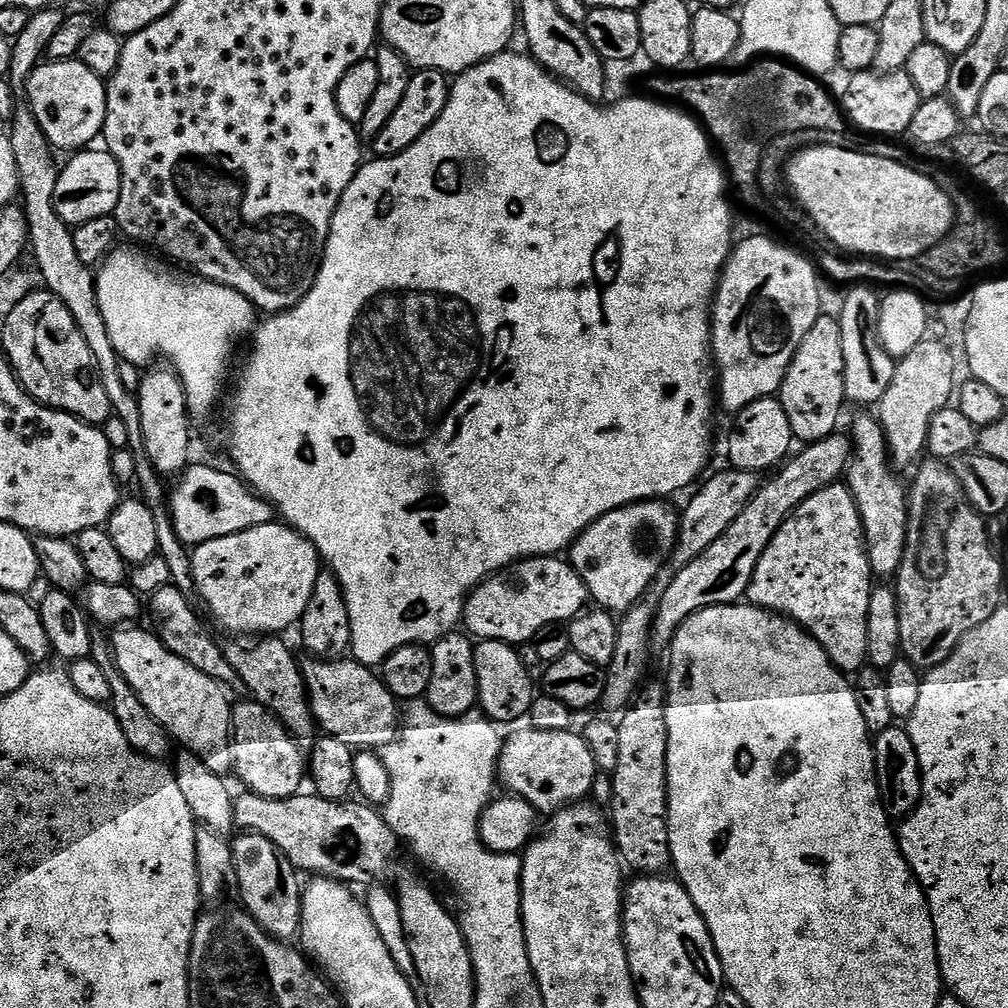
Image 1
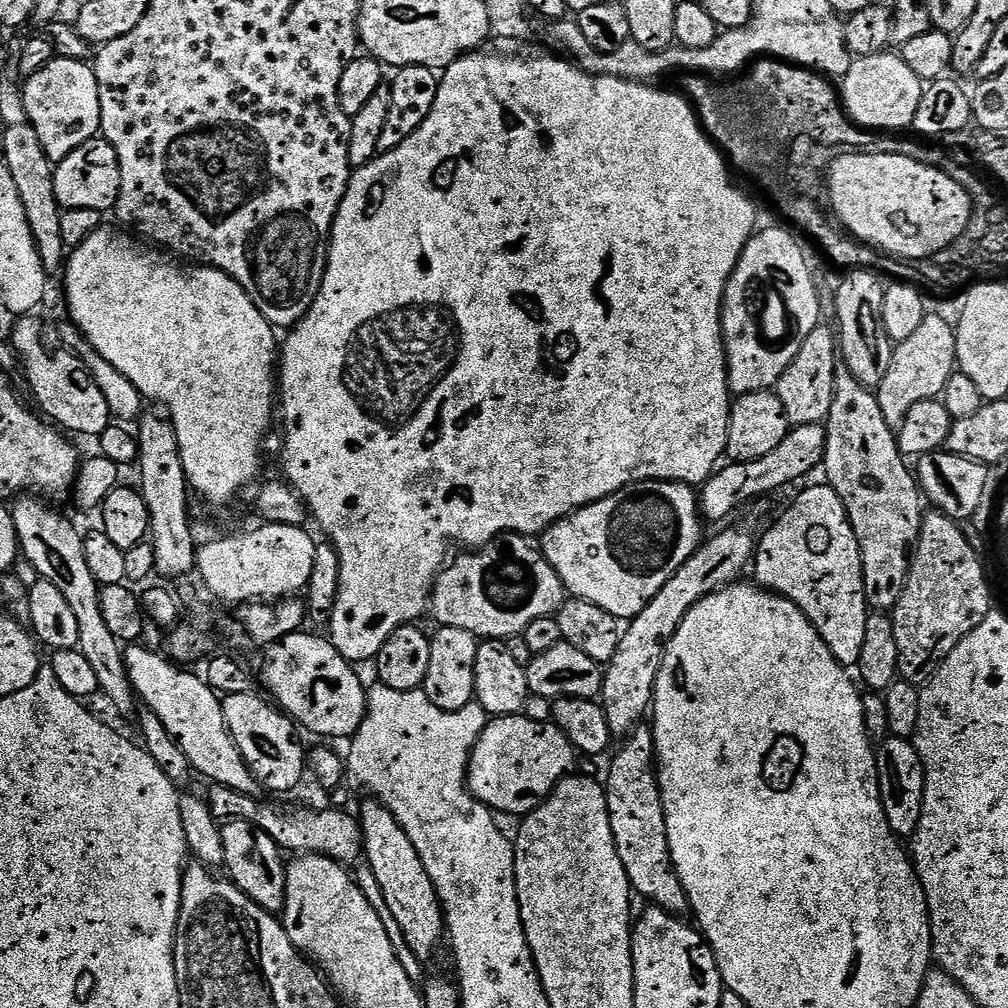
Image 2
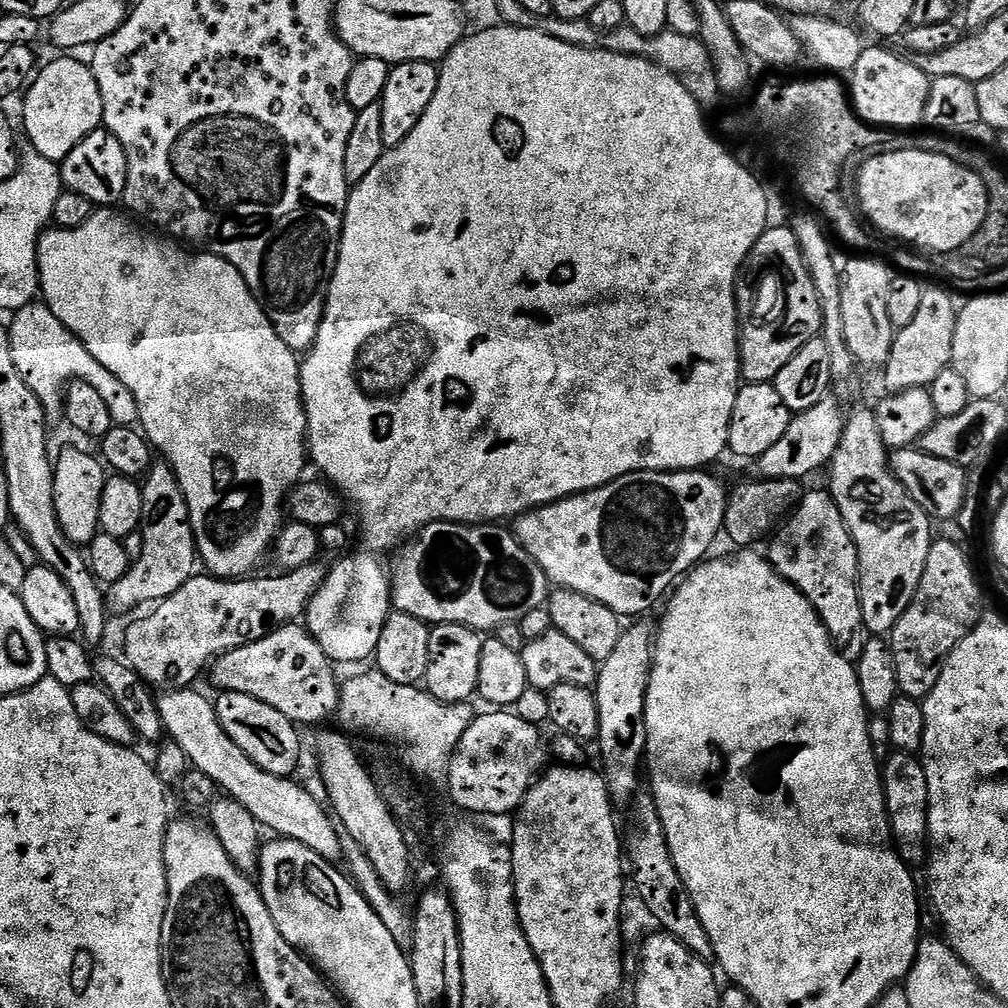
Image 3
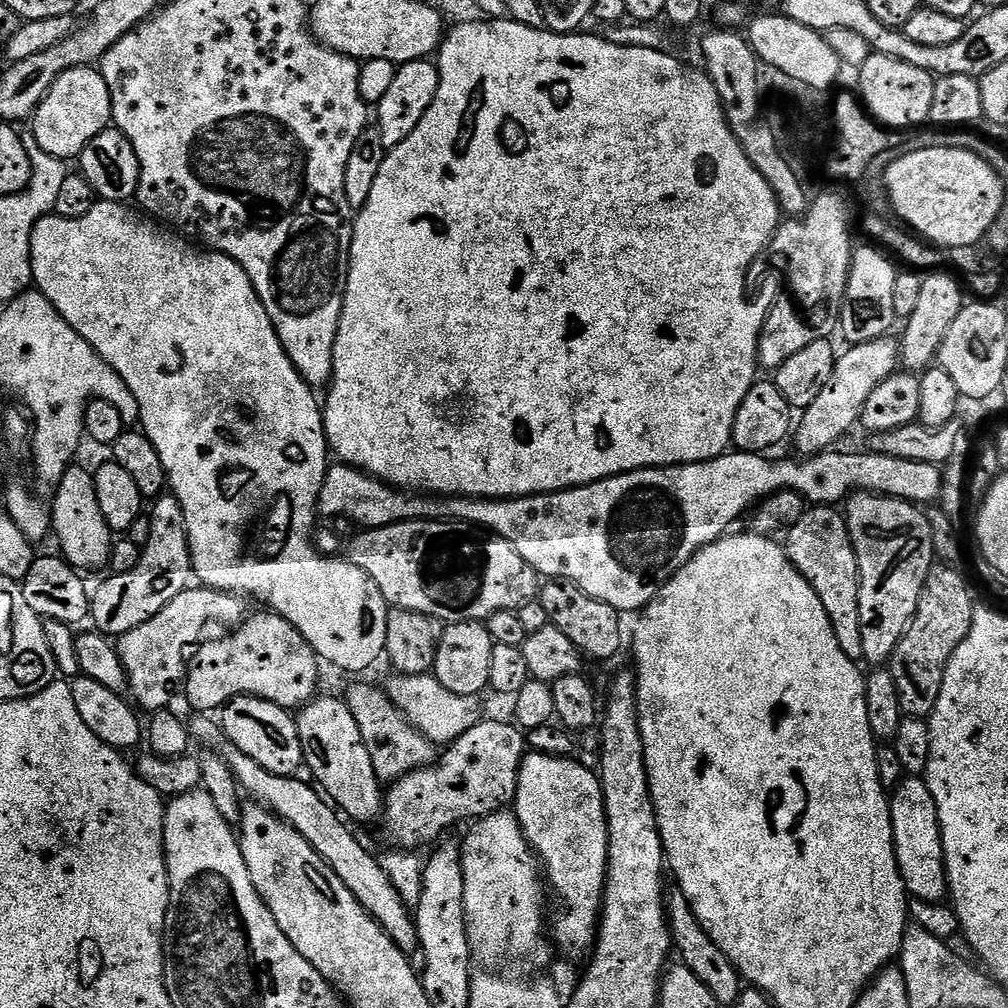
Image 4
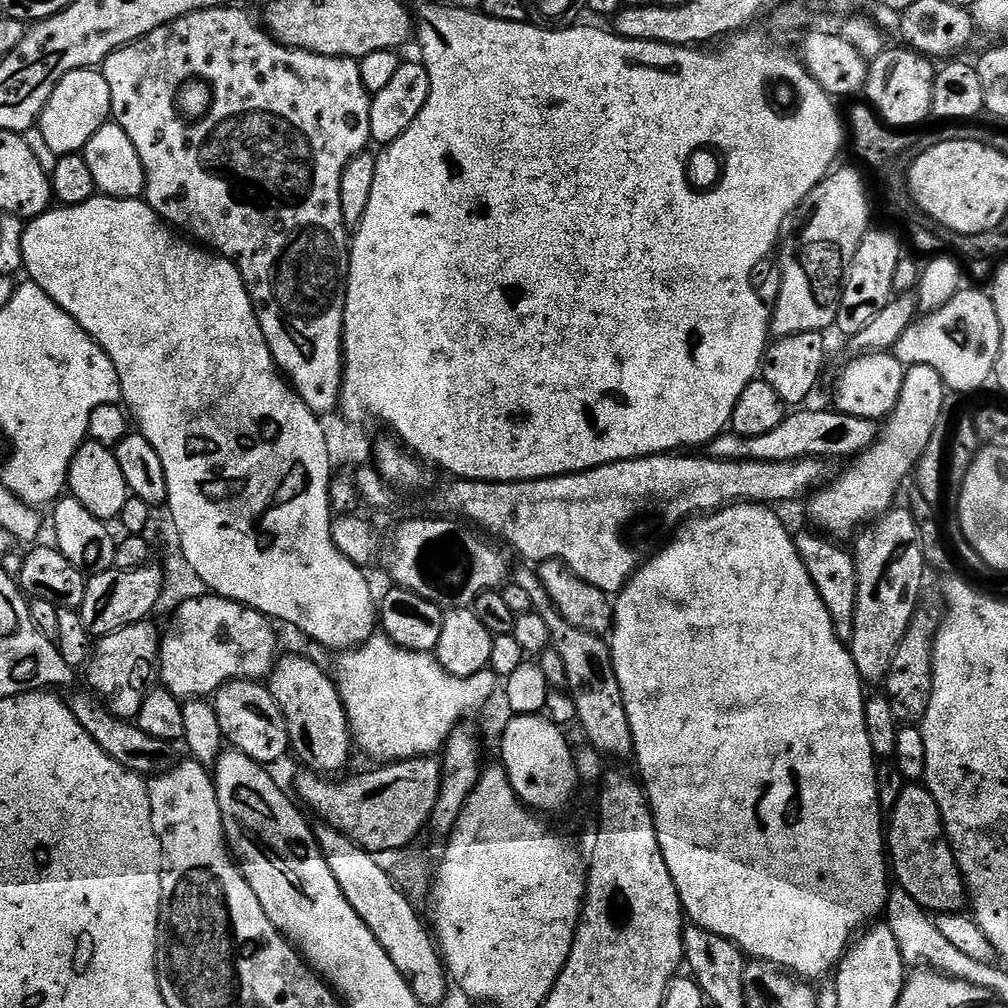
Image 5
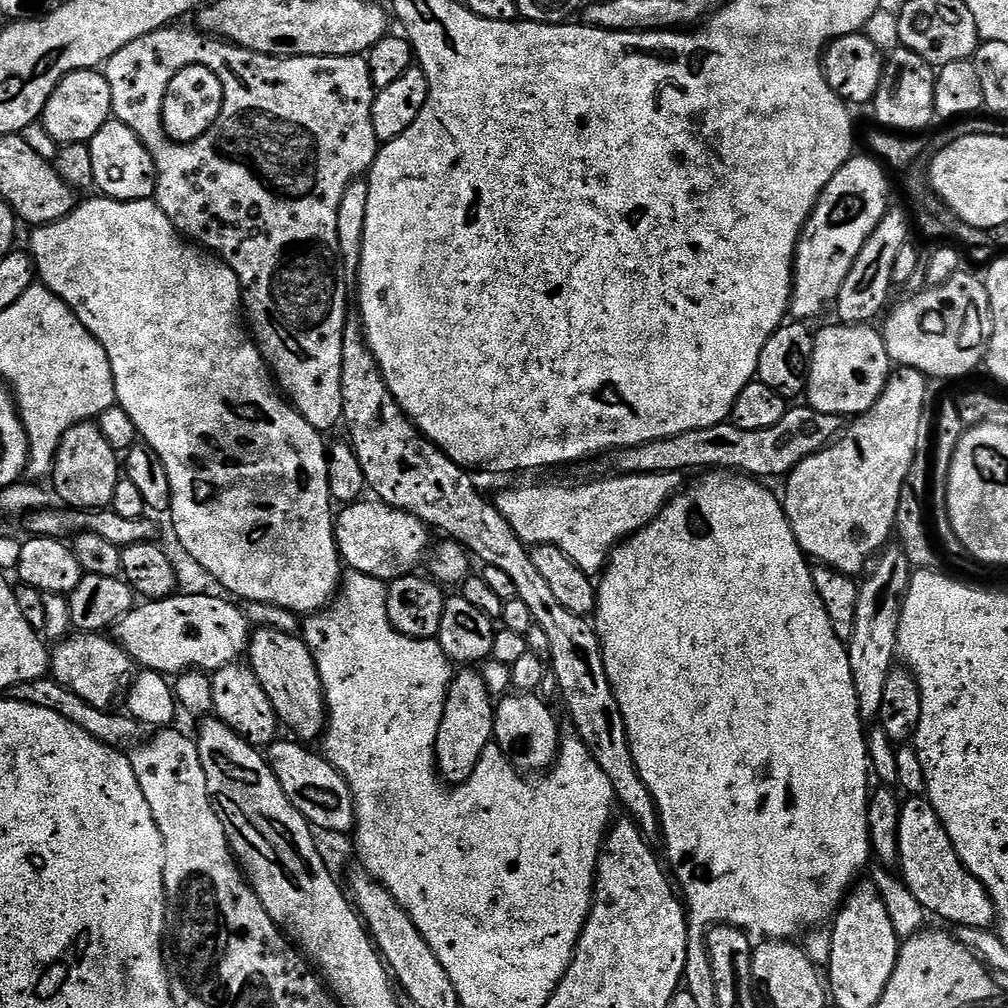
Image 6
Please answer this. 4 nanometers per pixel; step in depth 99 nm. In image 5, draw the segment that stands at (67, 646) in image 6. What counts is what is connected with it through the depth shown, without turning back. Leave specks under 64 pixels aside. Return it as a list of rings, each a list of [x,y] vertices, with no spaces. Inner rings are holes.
[[[148,620],[140,621],[114,634],[99,637],[84,672],[90,684],[89,689],[105,700],[110,712],[124,720],[137,719],[150,688],[148,684],[151,678],[153,680],[159,663],[162,638],[159,630],[157,632],[151,624]]]

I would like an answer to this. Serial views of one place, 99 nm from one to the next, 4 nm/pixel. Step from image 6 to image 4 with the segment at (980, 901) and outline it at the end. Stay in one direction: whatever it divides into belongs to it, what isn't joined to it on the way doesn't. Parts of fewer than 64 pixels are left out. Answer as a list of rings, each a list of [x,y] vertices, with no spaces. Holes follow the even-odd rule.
[[[908,774],[895,785],[890,792],[890,818],[892,819],[892,837],[896,861],[904,879],[904,886],[909,897],[917,896],[920,900],[944,900],[948,895],[948,879],[944,874],[944,851],[940,837],[940,823],[936,813],[936,803],[928,789],[928,783],[919,775]]]

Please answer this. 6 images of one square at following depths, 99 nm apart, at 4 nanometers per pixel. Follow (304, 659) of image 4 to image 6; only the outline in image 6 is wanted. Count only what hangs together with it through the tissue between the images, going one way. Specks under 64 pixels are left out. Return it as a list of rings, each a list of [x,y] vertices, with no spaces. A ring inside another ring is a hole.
[[[173,594],[164,600],[149,600],[137,603],[114,626],[114,640],[141,669],[161,672],[175,678],[182,672],[199,670],[209,674],[222,666],[235,664],[247,653],[250,623],[243,607],[225,597],[204,597]]]

